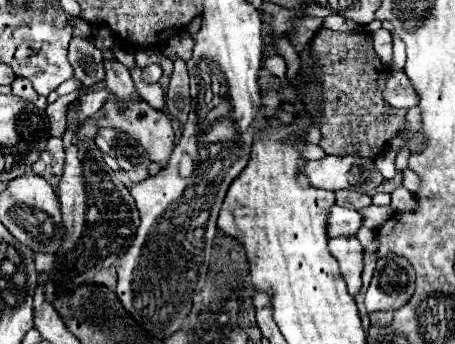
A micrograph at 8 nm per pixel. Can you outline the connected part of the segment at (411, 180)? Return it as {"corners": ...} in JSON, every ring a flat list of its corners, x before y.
{"corners":[[402,170,402,186,412,194,416,194,420,188,420,178,412,170]]}

